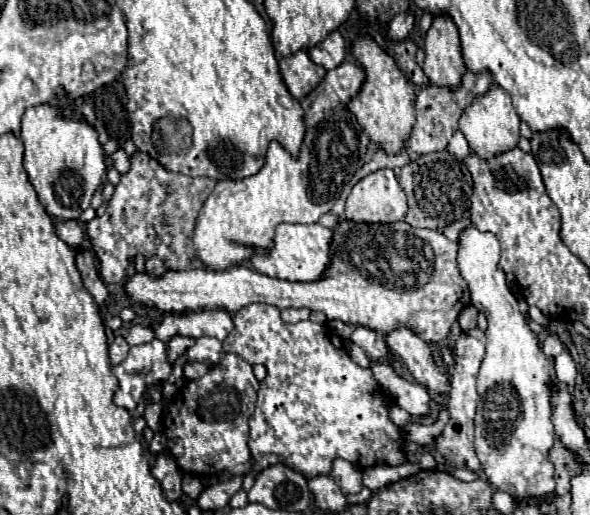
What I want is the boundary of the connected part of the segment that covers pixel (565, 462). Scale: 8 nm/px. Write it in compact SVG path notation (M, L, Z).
M555 442L551 450L551 462L555 464L555 494L565 496L569 490L569 474L573 474L573 454L569 454L569 450L561 450L561 442Z

